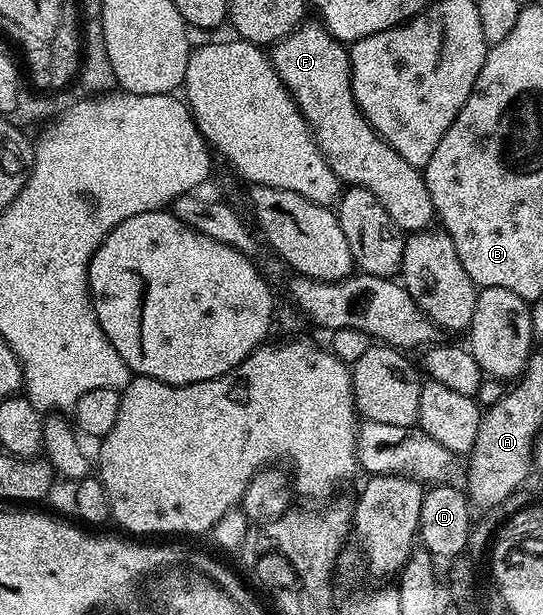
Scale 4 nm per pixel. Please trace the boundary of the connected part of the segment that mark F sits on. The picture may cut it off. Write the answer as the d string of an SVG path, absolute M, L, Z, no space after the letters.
M303 23L287 37L274 42L268 56L286 90L293 95L299 111L309 123L314 141L339 182L347 186L359 185L372 191L372 195L380 199L380 207L384 207L399 229L407 234L431 228L436 214L423 170L405 161L366 122L366 117L354 101L349 48L335 39L325 25Z

